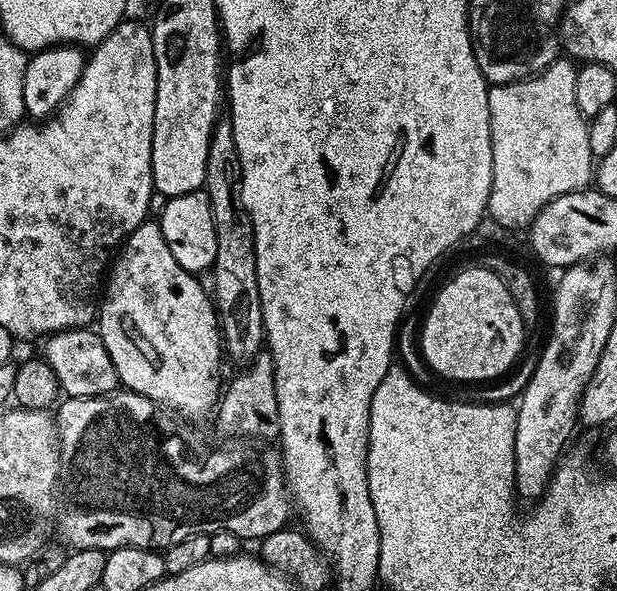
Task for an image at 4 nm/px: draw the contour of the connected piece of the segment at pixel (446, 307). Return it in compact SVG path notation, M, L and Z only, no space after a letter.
M485 265L462 270L442 286L422 326L422 354L438 374L458 382L486 382L498 378L522 350L522 317L508 296L508 288Z

